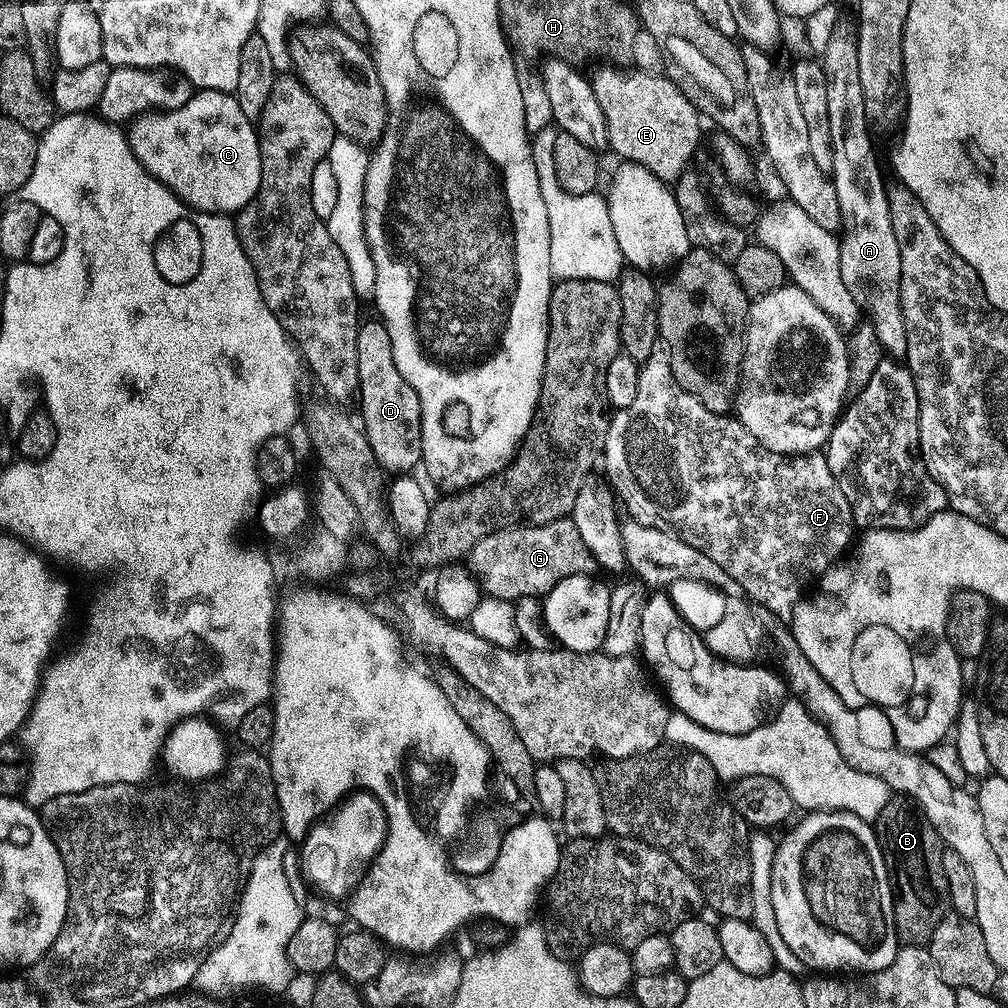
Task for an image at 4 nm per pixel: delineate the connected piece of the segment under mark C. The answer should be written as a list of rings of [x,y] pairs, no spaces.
[[[200,90],[182,107],[145,114],[131,128],[132,155],[142,162],[143,171],[158,178],[189,209],[238,214],[255,201],[262,178],[260,137],[254,121],[242,114],[235,95]]]

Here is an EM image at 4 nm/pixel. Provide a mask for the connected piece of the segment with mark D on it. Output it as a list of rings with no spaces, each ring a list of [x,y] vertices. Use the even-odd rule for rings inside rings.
[[[373,318],[359,325],[356,329],[356,345],[358,346],[358,397],[360,396],[360,416],[364,437],[368,439],[370,450],[374,454],[377,465],[388,466],[390,469],[400,472],[396,474],[408,474],[415,464],[419,465],[424,458],[422,450],[422,406],[418,394],[414,394],[414,386],[402,378],[398,366],[394,366],[394,346],[390,342],[390,334],[386,334],[386,326],[383,320]]]

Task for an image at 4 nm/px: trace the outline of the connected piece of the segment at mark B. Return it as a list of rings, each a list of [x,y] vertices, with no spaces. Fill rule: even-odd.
[[[903,794],[889,795],[874,827],[886,862],[888,881],[892,884],[896,939],[904,946],[927,945],[938,922],[950,911],[946,874],[942,870],[945,845],[919,804]]]

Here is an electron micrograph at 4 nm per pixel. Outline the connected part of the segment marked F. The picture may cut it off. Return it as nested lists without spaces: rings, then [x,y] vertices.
[[[663,346],[650,350],[650,358],[643,360],[639,367],[638,394],[634,397],[632,405],[619,409],[609,419],[608,433],[602,453],[602,468],[604,464],[605,470],[608,471],[608,480],[612,483],[613,490],[616,491],[616,494],[614,493],[615,499],[617,501],[620,499],[624,503],[625,510],[628,511],[627,515],[642,526],[671,530],[690,546],[702,550],[702,554],[714,558],[714,562],[718,562],[718,566],[722,566],[726,570],[726,574],[730,574],[730,578],[736,580],[737,589],[753,605],[759,606],[758,604],[761,604],[766,611],[772,612],[768,614],[771,614],[775,619],[785,622],[791,621],[794,606],[805,595],[804,587],[807,584],[815,585],[820,577],[849,551],[850,545],[853,543],[854,525],[850,502],[846,502],[846,494],[842,494],[834,474],[830,474],[827,455],[823,451],[817,450],[798,456],[784,456],[781,452],[775,452],[759,444],[754,438],[754,434],[750,434],[750,430],[746,430],[746,426],[742,426],[739,419],[728,414],[706,410],[706,406],[702,406],[702,402],[698,402],[698,398],[694,398],[694,394],[690,394],[686,390],[682,390],[682,386],[678,386],[678,382],[670,370],[668,350]]]

